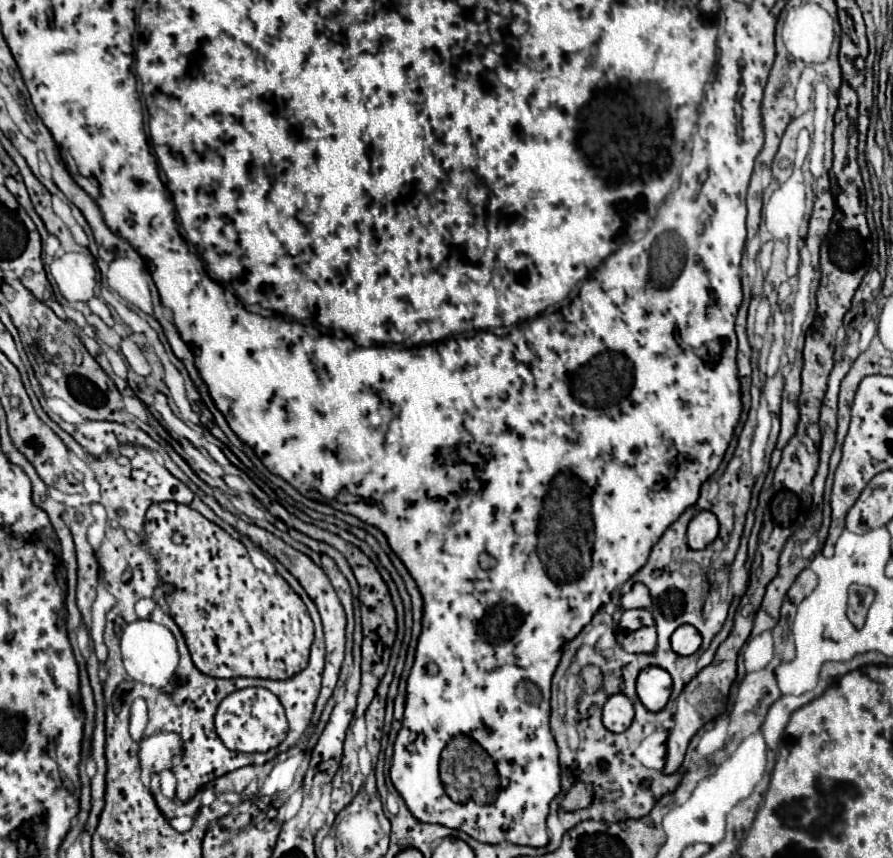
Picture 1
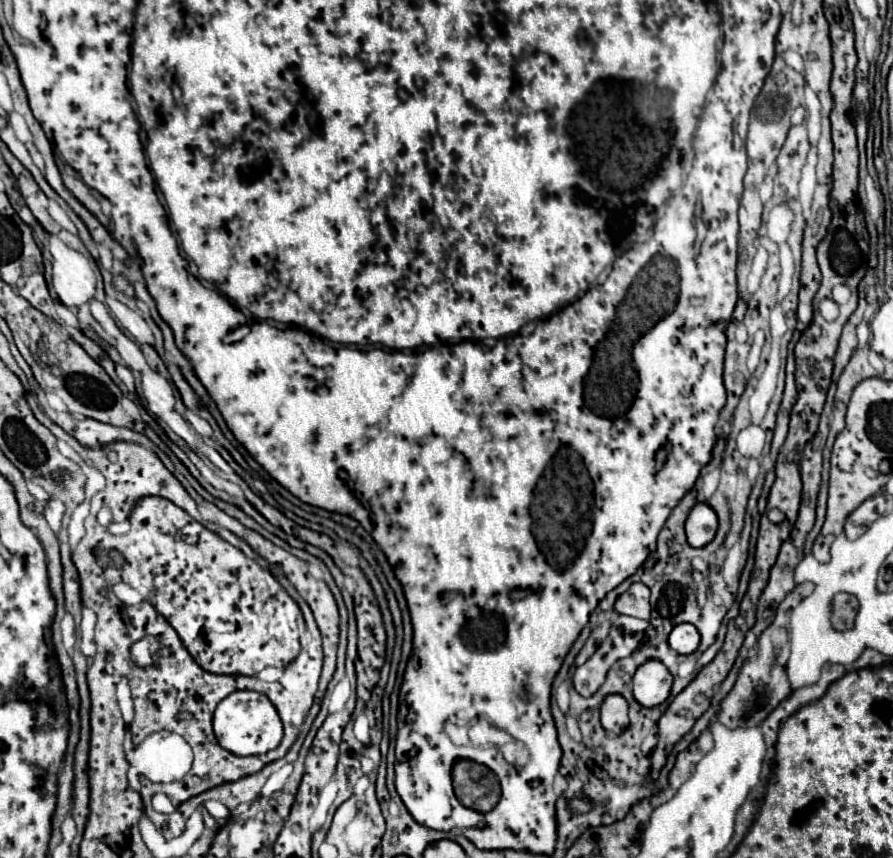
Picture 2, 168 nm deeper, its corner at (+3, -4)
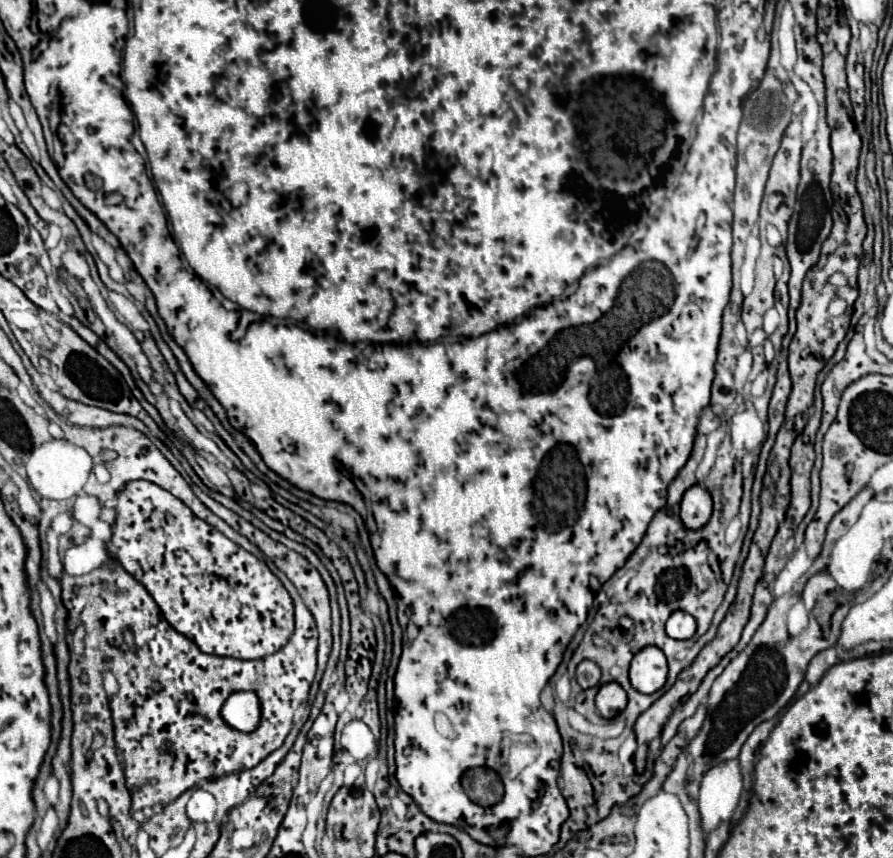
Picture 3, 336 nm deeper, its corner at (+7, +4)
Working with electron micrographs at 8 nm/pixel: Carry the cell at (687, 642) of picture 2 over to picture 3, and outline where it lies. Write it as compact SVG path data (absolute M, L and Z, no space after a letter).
M678 610L666 622L666 634L674 640L688 640L696 634L696 622L690 614Z

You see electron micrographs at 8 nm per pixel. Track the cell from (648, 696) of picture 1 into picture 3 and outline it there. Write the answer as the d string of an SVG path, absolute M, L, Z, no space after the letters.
M648 646L640 650L630 664L630 682L642 694L652 694L666 684L668 664L662 650Z

